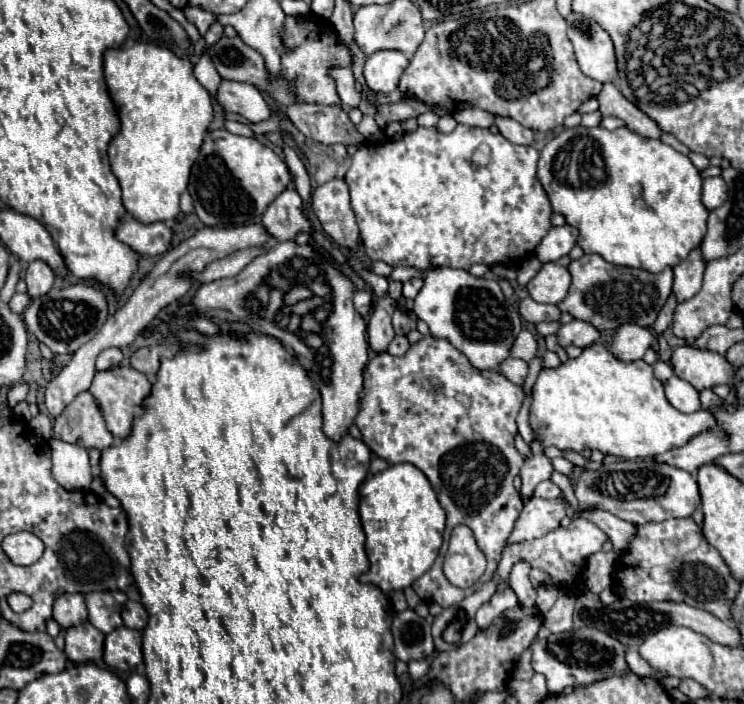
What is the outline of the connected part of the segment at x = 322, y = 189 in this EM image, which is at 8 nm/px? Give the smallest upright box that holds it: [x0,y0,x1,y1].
[312,178,362,252]

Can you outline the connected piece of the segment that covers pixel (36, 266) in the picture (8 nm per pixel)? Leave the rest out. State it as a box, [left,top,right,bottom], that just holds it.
[24,260,54,298]

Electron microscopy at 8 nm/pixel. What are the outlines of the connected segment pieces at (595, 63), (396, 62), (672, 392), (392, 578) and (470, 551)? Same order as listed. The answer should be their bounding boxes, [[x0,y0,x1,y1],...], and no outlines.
[[566,12,618,82],[364,50,408,92],[664,376,700,412],[360,462,446,592],[444,526,484,588]]

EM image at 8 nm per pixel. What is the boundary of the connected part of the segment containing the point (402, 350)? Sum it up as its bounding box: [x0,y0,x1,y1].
[388,336,410,356]

